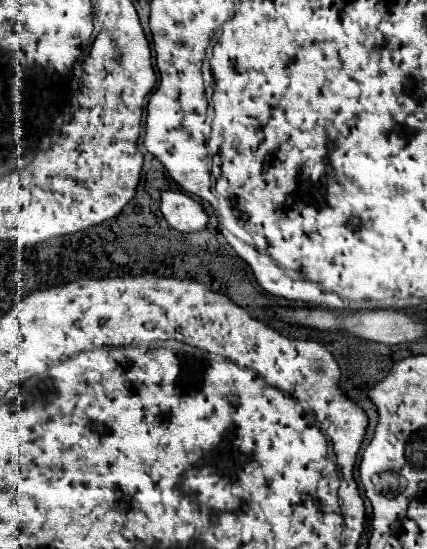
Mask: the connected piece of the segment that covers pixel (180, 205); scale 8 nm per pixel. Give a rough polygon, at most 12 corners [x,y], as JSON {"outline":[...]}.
{"outline":[[181,190],[161,194],[161,212],[179,232],[209,224],[203,204]]}

